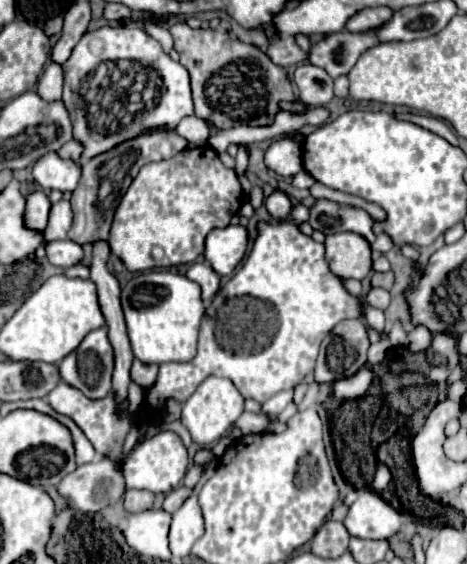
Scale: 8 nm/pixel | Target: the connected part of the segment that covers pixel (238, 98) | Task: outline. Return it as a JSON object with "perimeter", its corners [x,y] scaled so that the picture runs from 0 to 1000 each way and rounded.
{"perimeter":[[[403,43],[364,46],[373,85],[411,142],[415,202],[471,230],[514,220],[578,223],[604,195],[600,181],[630,181],[625,145],[604,117],[591,117],[557,85],[522,78],[471,53],[411,53]]]}

